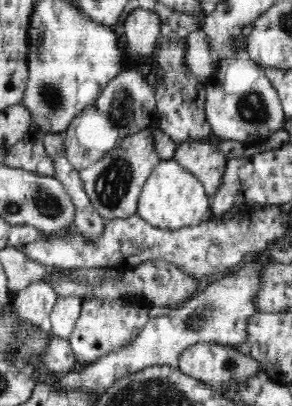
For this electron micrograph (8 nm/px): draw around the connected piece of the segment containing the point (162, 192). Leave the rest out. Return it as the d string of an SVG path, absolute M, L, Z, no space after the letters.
M161 160L144 182L139 197L137 215L152 226L176 230L183 226L197 224L210 218L211 200L202 183L177 160Z

